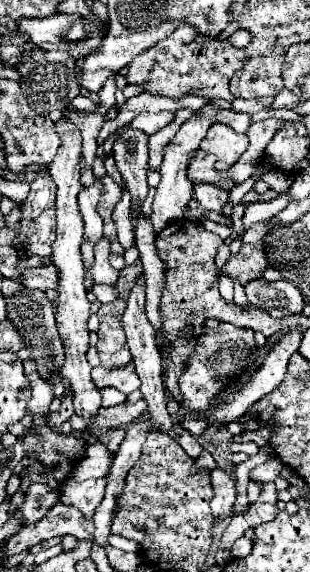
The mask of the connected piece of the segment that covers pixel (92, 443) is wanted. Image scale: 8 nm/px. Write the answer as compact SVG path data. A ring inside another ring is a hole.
M83 432L87 442L87 458L77 462L71 471L71 478L75 481L83 481L91 478L107 478L113 454L107 450L107 446L93 434Z

